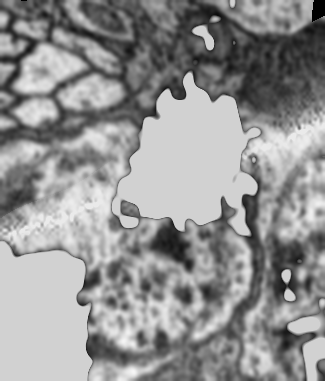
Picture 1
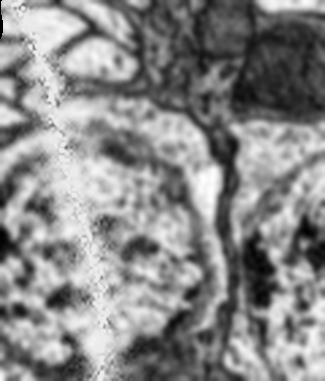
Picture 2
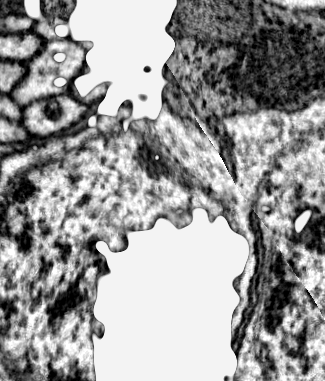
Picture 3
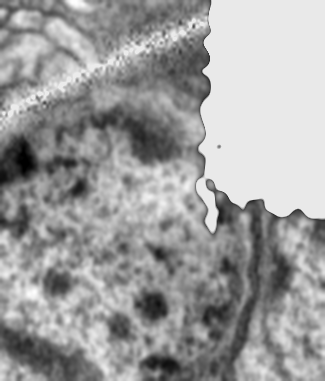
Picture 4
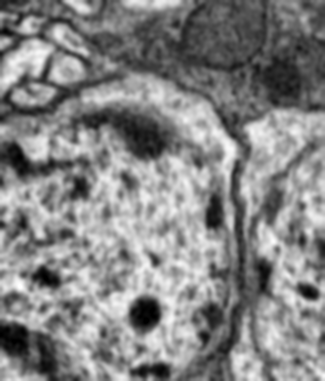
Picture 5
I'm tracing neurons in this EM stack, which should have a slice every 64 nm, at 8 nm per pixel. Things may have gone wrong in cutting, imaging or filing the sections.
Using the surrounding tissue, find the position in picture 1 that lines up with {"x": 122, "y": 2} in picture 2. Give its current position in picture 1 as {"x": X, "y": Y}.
{"x": 94, "y": 30}

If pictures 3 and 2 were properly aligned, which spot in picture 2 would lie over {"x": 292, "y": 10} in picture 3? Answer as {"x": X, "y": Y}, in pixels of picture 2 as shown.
{"x": 287, "y": 11}

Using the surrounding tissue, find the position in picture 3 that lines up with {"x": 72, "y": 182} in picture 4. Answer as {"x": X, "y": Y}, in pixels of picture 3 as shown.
{"x": 78, "y": 196}

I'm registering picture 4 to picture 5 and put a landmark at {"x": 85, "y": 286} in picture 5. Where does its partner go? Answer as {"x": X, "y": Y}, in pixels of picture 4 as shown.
{"x": 91, "y": 284}

